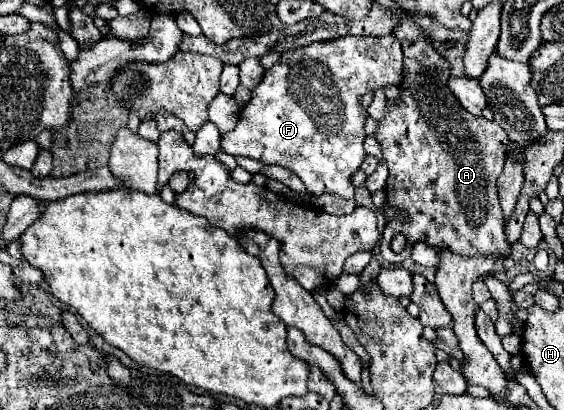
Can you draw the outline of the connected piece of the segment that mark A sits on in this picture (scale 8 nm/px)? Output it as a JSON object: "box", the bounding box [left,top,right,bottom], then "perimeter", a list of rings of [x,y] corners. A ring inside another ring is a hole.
{"box":[374,18,512,264],"perimeter":[[[402,18],[402,22],[394,30],[394,36],[402,42],[404,52],[404,82],[400,86],[402,102],[386,106],[386,116],[384,120],[378,122],[378,132],[374,136],[382,146],[384,160],[390,172],[386,182],[386,198],[404,216],[386,224],[380,242],[382,258],[392,264],[400,264],[402,260],[410,258],[416,242],[426,242],[460,256],[508,258],[512,248],[506,242],[504,216],[496,200],[496,180],[506,160],[504,158],[504,146],[508,144],[506,132],[494,120],[486,120],[482,116],[478,118],[468,116],[468,112],[464,112],[460,104],[456,104],[456,98],[452,96],[452,92],[448,92],[446,86],[450,78],[448,64],[444,64],[444,60],[440,60],[440,56],[432,52],[428,38],[424,38],[424,34],[418,30],[416,24]],[[398,232],[406,236],[406,250],[400,254],[390,250],[390,240]]]}

